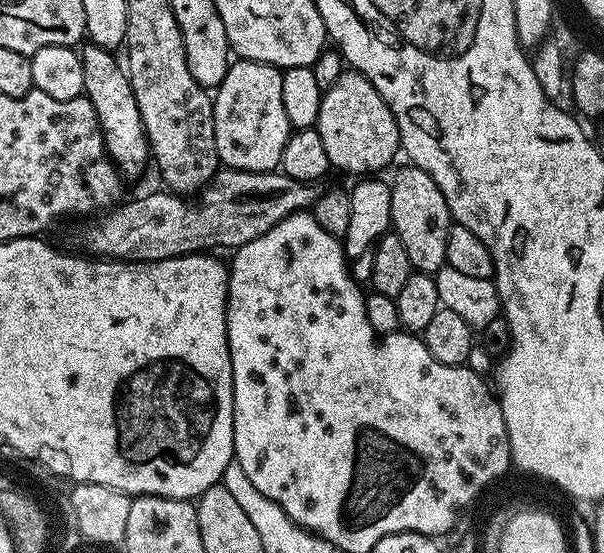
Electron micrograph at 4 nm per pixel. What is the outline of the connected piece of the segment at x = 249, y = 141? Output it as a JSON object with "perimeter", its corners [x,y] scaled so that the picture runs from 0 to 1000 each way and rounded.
{"perimeter":[[[391,107],[382,112],[374,128],[374,136],[368,143],[368,150],[359,154],[354,163],[351,179],[351,199],[354,201],[354,259],[358,260],[358,277],[364,282],[366,300],[379,306],[392,306],[394,309],[421,309],[422,313],[449,313],[464,306],[464,289],[467,288],[467,273],[474,266],[477,250],[485,239],[480,221],[474,215],[474,193],[467,193],[467,130],[455,118],[442,118],[440,114],[427,114],[425,110],[406,110]]]}

